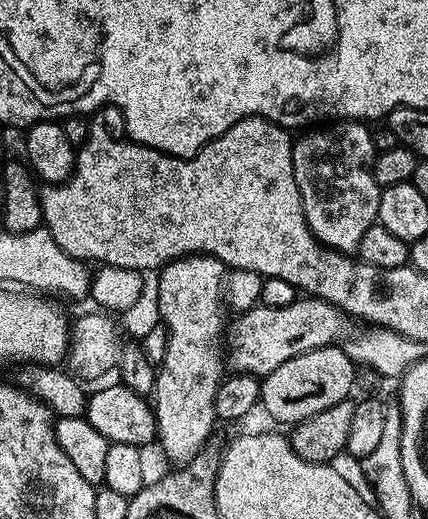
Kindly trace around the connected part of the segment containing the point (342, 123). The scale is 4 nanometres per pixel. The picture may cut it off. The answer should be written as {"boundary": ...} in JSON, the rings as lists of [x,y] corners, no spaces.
{"boundary":[[[340,118],[327,121],[322,125],[304,130],[300,139],[294,140],[293,173],[297,177],[297,189],[301,193],[305,221],[316,239],[332,251],[344,253],[358,252],[359,243],[365,233],[376,226],[379,218],[379,192],[381,190],[375,179],[375,137],[372,128],[366,122],[357,119]]]}

